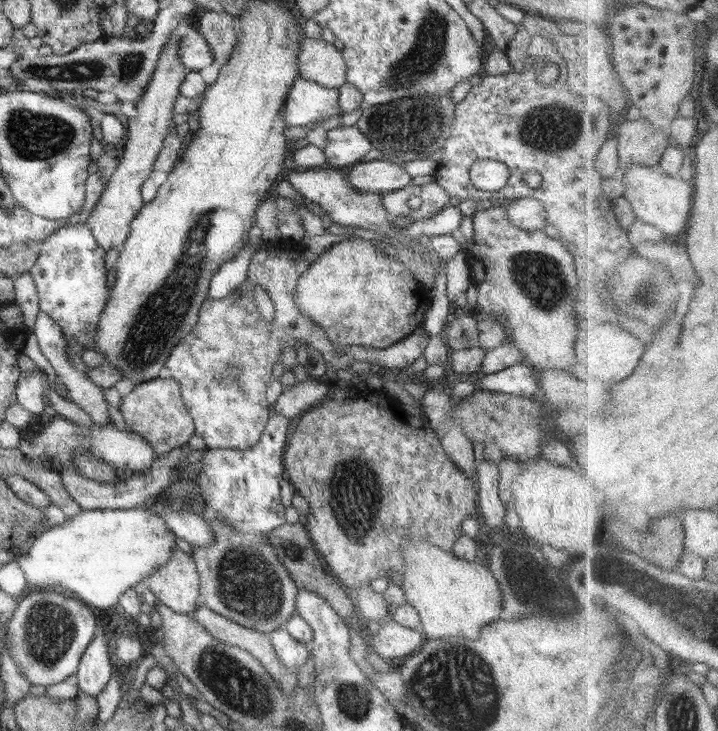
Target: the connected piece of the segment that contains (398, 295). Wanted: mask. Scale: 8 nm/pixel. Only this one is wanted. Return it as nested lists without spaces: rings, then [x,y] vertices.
[[[353,236],[334,244],[328,251],[311,261],[311,266],[300,276],[294,300],[304,316],[322,328],[336,351],[348,346],[388,348],[423,325],[431,304],[428,290],[415,279],[409,263],[394,259],[376,247],[371,240]]]

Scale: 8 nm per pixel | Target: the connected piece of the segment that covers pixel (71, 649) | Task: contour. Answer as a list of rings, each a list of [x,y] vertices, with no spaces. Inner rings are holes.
[[[31,588],[17,599],[5,640],[11,657],[32,686],[49,687],[77,673],[86,647],[100,630],[87,604],[68,598],[58,590]]]

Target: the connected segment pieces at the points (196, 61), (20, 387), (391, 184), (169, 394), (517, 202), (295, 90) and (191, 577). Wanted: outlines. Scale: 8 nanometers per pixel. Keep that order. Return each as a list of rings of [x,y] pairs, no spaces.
[[[191,28],[179,41],[179,55],[182,64],[189,71],[200,71],[215,63],[210,45],[201,33]]]
[[[40,372],[21,375],[16,383],[17,403],[29,410],[35,417],[46,408],[44,396],[48,395],[50,383],[47,376]]]
[[[398,159],[358,162],[346,173],[354,188],[378,194],[404,188],[412,180]]]
[[[167,375],[135,384],[132,391],[121,398],[119,411],[128,425],[128,429],[142,436],[152,445],[157,456],[162,456],[174,448],[187,445],[195,434],[193,418],[189,415],[181,399],[180,383]]]
[[[514,199],[506,210],[511,223],[528,232],[542,231],[548,222],[547,209],[536,199]]]
[[[300,75],[288,90],[283,119],[288,127],[308,126],[340,114],[339,89],[324,88]]]
[[[178,547],[171,558],[145,579],[157,600],[175,613],[192,613],[202,604],[199,573],[192,555]]]

